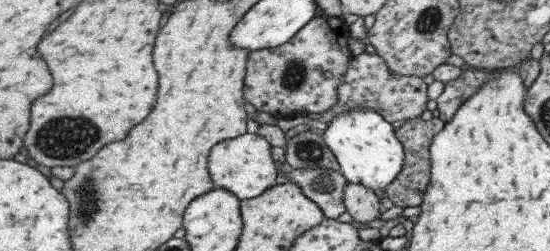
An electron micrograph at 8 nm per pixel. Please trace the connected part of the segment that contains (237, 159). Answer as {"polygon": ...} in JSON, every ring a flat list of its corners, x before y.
{"polygon":[[245,133,241,136,225,139,213,146,209,152,208,170,215,187,225,187,240,200,263,194,265,190,277,185,277,165,271,156,271,145,261,135]]}

